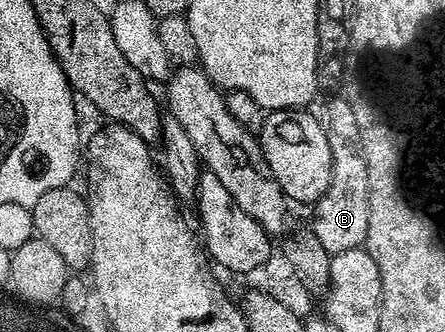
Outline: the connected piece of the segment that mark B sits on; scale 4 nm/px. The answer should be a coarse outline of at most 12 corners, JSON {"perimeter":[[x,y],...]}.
{"perimeter":[[343,97],[319,111],[331,145],[329,192],[311,230],[323,249],[360,248],[369,178],[355,112]]}

